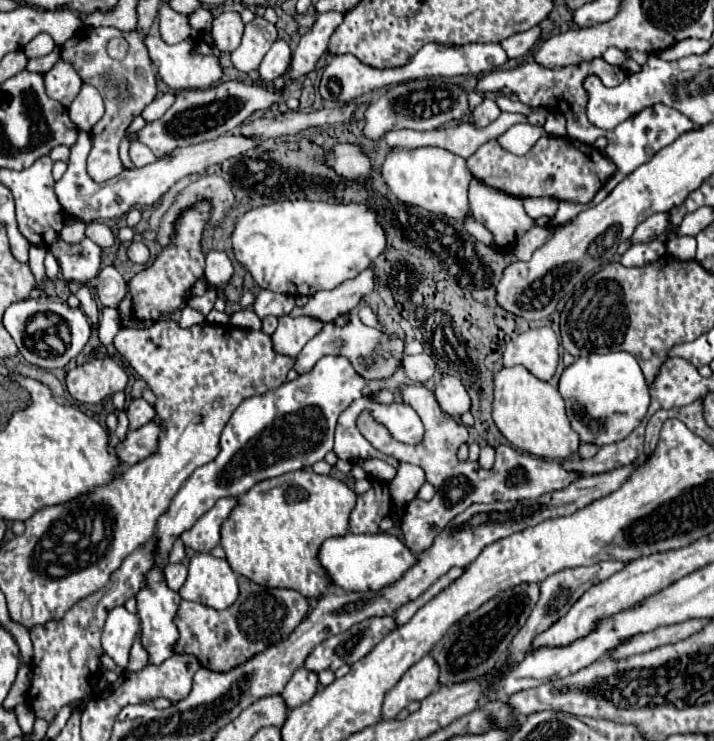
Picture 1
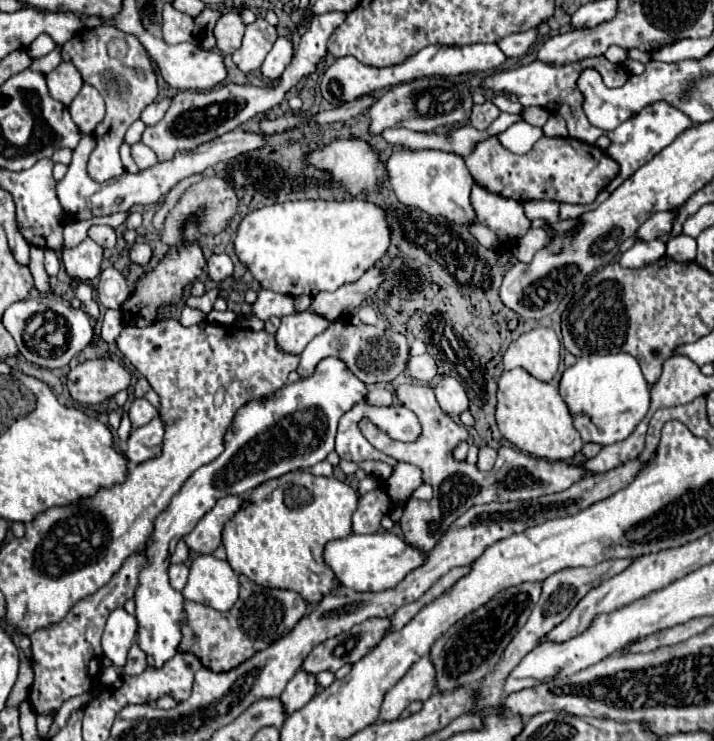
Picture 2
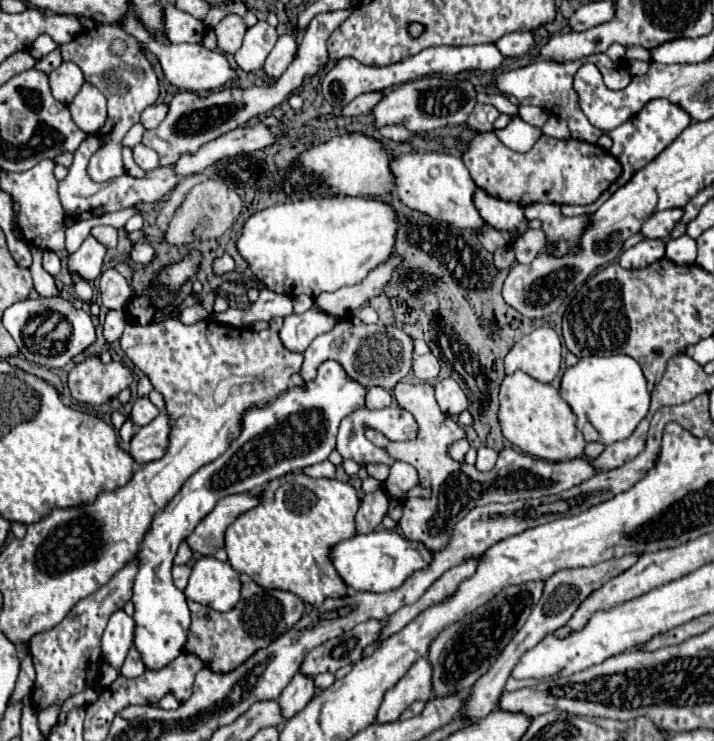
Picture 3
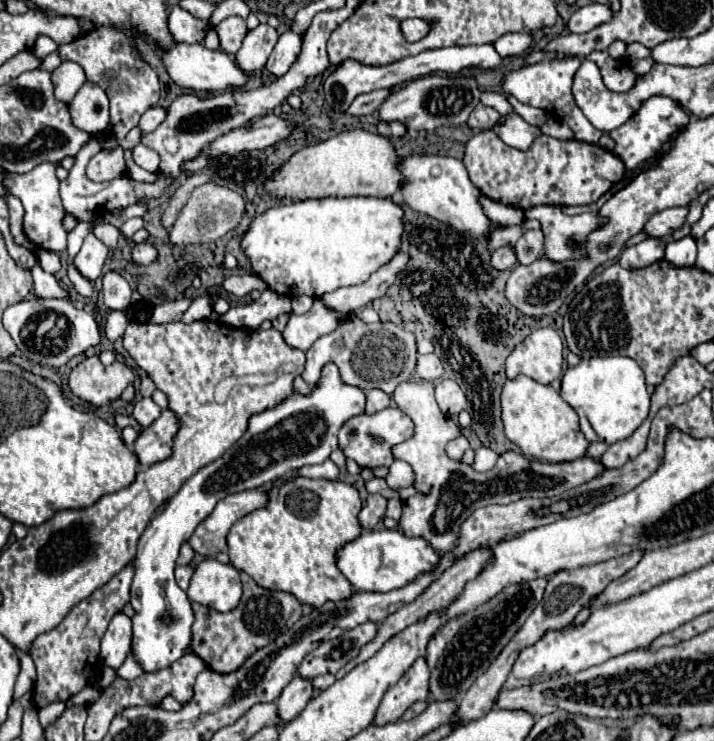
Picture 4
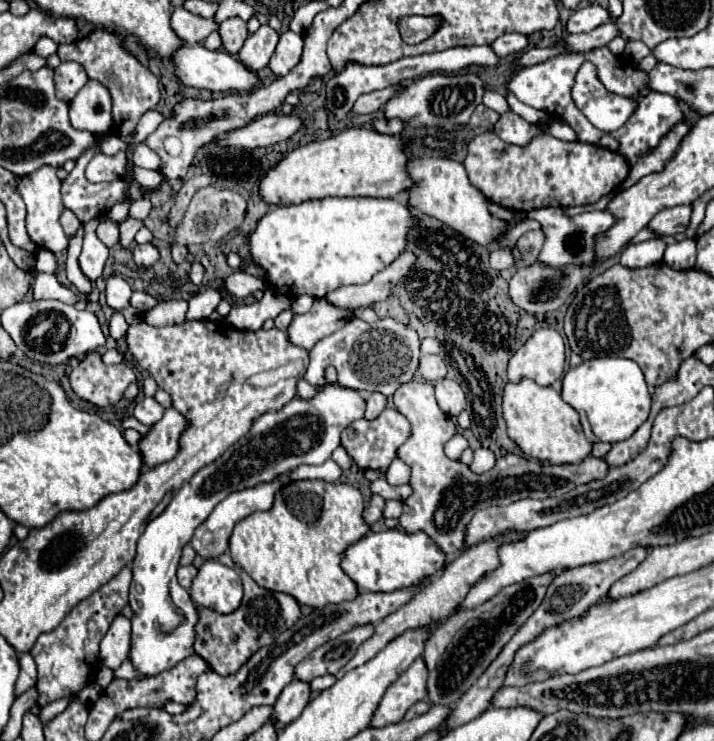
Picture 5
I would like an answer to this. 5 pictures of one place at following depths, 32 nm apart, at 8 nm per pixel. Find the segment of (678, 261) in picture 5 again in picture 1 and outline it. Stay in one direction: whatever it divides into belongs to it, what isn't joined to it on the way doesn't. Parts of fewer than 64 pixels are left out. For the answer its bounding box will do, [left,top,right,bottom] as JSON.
[668,236,696,260]

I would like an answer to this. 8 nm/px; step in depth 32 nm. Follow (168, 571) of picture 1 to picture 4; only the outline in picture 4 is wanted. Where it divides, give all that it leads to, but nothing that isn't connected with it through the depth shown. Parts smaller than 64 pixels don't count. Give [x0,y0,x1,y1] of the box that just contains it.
[174,566,192,590]

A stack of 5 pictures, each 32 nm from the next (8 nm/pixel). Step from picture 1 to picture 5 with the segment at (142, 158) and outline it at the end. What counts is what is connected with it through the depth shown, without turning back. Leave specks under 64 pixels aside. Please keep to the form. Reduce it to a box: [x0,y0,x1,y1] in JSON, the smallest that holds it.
[132,144,160,170]

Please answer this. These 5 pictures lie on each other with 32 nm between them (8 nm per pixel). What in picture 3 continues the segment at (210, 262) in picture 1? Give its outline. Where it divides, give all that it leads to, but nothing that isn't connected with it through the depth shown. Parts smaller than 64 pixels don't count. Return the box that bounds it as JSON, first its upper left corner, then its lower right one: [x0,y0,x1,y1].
[212,254,234,276]

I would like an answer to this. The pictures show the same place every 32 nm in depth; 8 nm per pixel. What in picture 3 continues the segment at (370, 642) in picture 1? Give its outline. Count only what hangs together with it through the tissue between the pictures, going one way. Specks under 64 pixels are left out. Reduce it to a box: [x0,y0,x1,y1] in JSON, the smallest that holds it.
[300,620,384,676]

